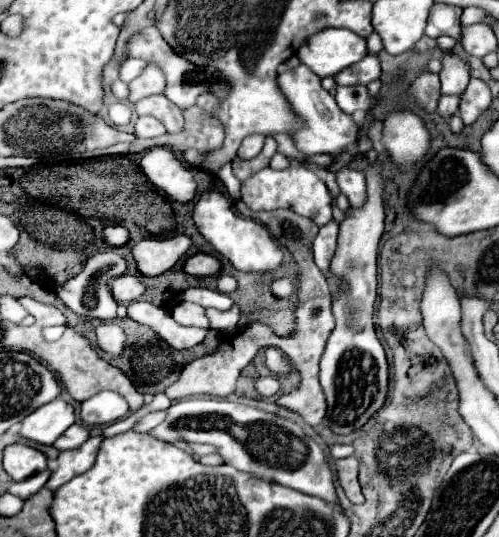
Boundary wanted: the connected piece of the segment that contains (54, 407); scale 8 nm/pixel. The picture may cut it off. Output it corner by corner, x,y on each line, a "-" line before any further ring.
55,398
53,402
39,406
21,422
19,436
37,444
53,444
73,422
73,406
61,398

